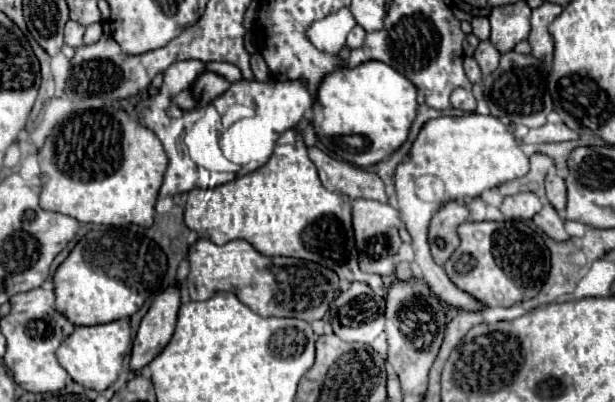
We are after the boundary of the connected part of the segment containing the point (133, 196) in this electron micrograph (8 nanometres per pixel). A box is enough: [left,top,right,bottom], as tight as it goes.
[39,106,167,240]

